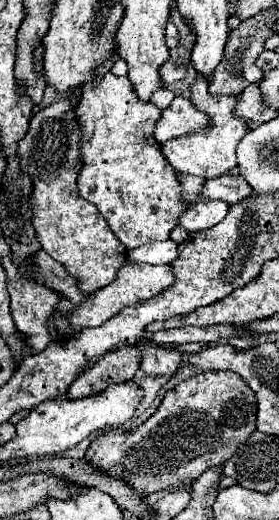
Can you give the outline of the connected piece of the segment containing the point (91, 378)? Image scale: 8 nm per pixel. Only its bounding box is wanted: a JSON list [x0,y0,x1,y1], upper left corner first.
[67,345,143,399]

